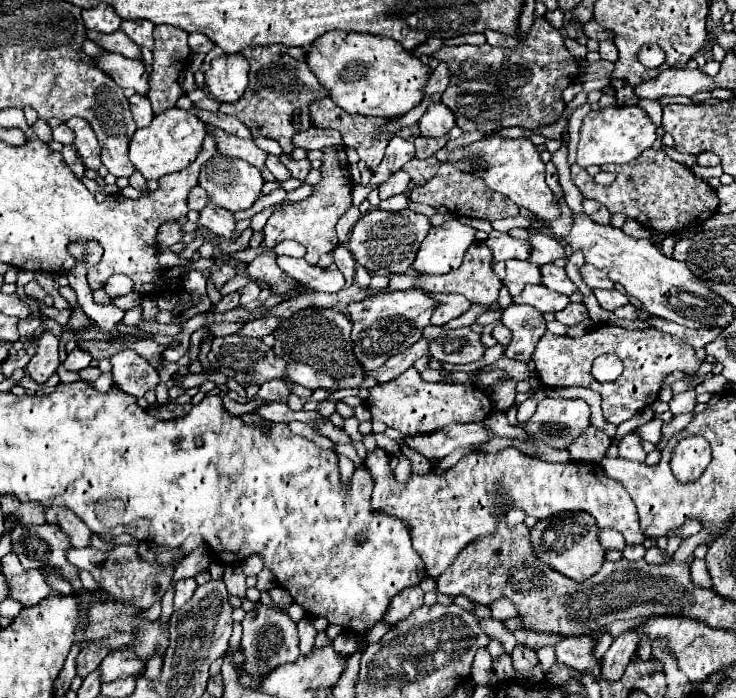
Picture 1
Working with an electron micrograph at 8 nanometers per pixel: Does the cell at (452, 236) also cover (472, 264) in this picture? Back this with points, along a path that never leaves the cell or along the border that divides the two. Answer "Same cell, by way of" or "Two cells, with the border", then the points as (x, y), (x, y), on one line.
Two cells, with the border (416, 274), (442, 275), (457, 270), (461, 266), (465, 253), (468, 251), (470, 244), (474, 243), (476, 240)

